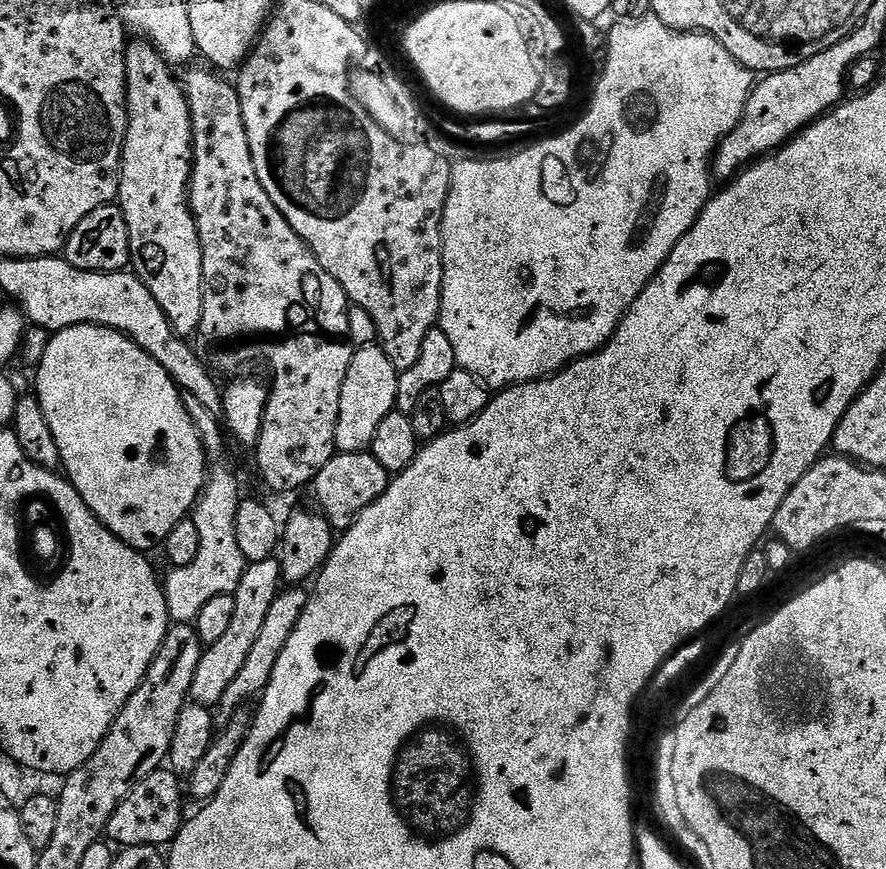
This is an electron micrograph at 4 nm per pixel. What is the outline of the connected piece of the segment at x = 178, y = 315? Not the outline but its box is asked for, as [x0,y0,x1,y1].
[118,38,204,338]

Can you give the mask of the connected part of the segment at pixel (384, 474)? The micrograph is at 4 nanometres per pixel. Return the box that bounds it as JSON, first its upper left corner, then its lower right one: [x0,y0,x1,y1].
[306,451,390,534]

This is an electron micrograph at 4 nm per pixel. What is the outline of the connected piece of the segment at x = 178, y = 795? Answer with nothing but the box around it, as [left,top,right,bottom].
[106,766,186,848]

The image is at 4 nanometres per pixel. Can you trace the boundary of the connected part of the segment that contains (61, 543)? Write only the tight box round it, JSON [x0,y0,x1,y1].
[12,494,74,588]

